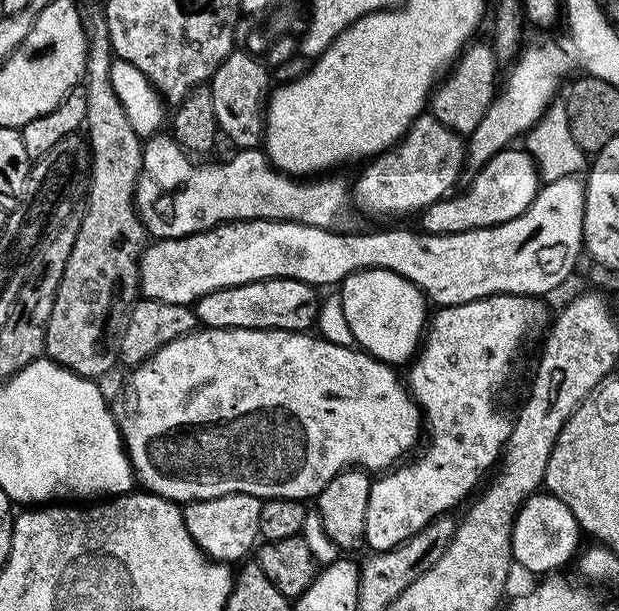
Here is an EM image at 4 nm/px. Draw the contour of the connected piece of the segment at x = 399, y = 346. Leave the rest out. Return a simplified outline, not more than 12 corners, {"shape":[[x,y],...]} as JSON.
{"shape":[[364,269],[339,294],[355,342],[394,367],[416,354],[427,298]]}

